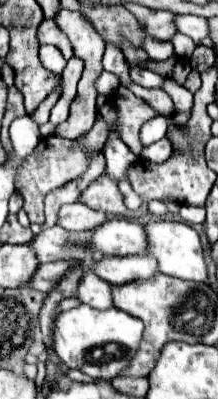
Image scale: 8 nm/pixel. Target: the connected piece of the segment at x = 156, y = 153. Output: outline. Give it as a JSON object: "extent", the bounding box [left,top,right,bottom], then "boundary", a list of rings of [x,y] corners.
{"extent":[141,138,173,162],"boundary":[[[163,138],[151,146],[145,146],[141,158],[147,158],[151,162],[165,162],[171,154],[173,154],[173,146],[171,146],[169,138]]]}

